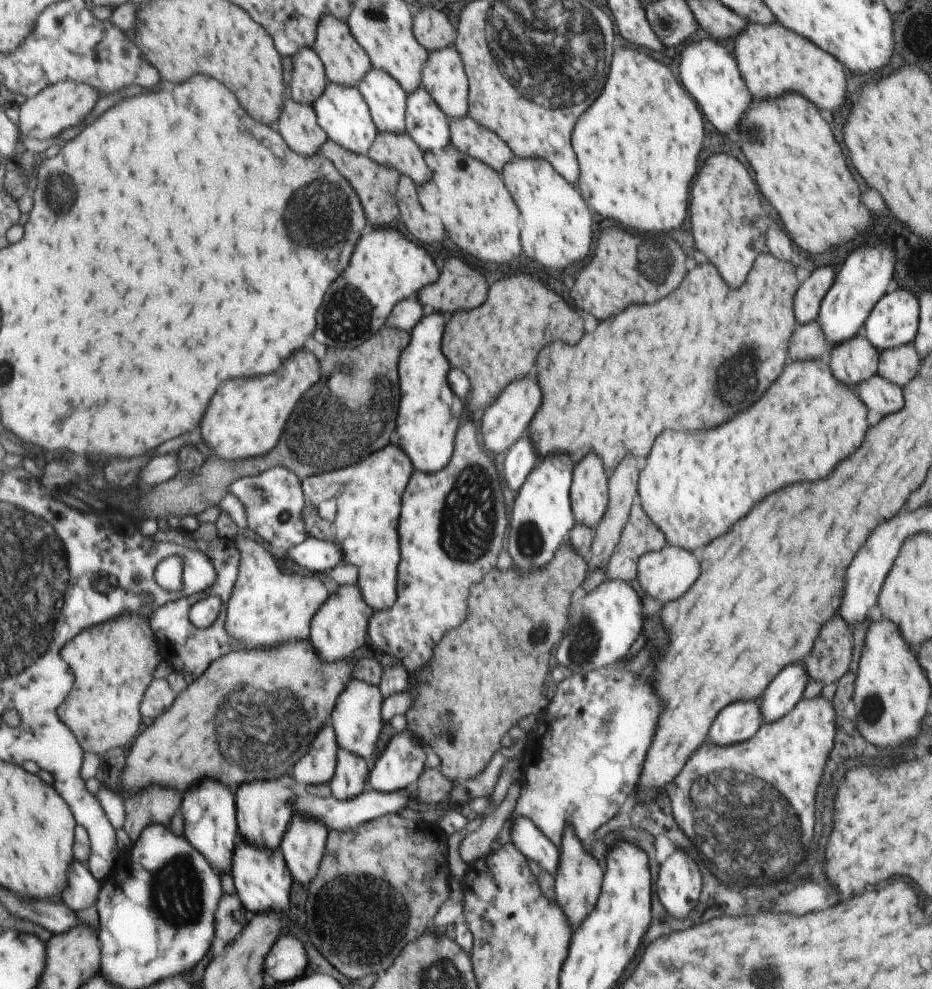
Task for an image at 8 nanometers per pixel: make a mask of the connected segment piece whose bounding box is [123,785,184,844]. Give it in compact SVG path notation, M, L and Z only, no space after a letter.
M150 785L145 794L134 793L131 795L129 792L123 794L124 806L126 807L126 822L124 830L129 834L133 844L142 838L142 833L150 825L164 825L169 827L171 818L177 814L177 810L182 809L184 802L184 794L179 794L177 790L167 790L157 785Z

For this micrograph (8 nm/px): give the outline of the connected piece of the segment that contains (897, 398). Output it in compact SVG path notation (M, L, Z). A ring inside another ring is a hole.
M879 376L870 377L859 384L856 394L868 410L881 416L893 414L903 408L901 390Z

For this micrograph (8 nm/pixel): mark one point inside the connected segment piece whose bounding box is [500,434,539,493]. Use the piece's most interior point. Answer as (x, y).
(516, 463)

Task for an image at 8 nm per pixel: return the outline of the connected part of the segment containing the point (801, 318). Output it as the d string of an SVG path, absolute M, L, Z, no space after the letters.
M817 268L801 284L796 293L796 299L793 300L793 309L796 312L796 320L799 325L816 320L820 304L834 283L835 279L831 268Z

